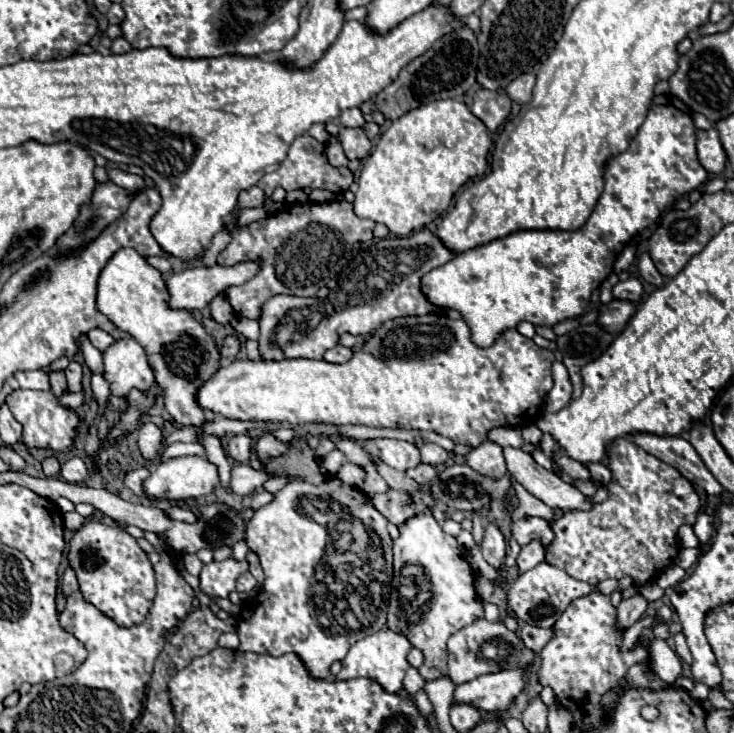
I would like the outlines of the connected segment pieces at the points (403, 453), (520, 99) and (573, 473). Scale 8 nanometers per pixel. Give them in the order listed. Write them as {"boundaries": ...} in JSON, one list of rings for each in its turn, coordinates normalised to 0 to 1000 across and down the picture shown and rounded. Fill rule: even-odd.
{"boundaries":[[[[511,598],[511,600],[497,600],[495,611],[500,614],[500,619],[511,619],[511,625],[516,625],[516,630],[522,630],[538,641],[549,641],[549,644],[574,630],[568,608],[549,603],[549,600]]],[[[710,101],[707,106],[702,106],[699,112],[691,115],[688,126],[691,131],[704,139],[704,142],[718,142],[723,136],[723,123],[729,117],[729,104],[726,101]]],[[[762,619],[762,625],[756,630],[762,630],[762,638],[767,641],[767,647],[772,647],[778,652],[794,652],[794,655],[802,655],[805,652],[802,641],[794,633],[783,630],[781,625],[772,625],[770,619]]]]}

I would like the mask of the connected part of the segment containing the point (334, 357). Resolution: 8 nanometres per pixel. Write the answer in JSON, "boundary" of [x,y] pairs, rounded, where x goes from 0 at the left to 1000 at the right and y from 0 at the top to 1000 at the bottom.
{"boundary":[[[465,469],[454,472],[451,477],[446,477],[446,480],[440,483],[440,488],[443,488],[446,494],[454,494],[454,497],[475,494],[475,491],[478,491],[478,486],[481,486],[481,477],[478,477],[478,475],[470,475],[470,472],[465,472]]]}

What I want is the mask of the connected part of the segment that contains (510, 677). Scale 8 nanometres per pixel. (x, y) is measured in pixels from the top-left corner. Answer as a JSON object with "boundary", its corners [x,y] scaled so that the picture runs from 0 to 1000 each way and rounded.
{"boundary":[[[718,909],[658,920],[642,930],[631,930],[620,941],[620,958],[650,963],[661,971],[685,971],[715,939]]]}

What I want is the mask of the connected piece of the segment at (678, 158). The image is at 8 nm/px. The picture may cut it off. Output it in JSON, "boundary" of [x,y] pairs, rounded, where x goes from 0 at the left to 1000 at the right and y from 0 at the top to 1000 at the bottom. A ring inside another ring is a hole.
{"boundary":[[[914,128],[892,131],[879,166],[857,194],[857,202],[824,224],[824,256],[808,292],[789,314],[707,314],[628,344],[609,360],[576,377],[576,401],[595,420],[625,423],[642,447],[644,467],[655,475],[669,472],[688,450],[702,447],[713,437],[726,445],[756,445],[759,439],[794,428],[805,412],[805,398],[835,371],[835,357],[860,325],[887,308],[911,276],[939,265],[963,246],[963,232],[952,224],[947,194],[947,172],[936,145]]]}

